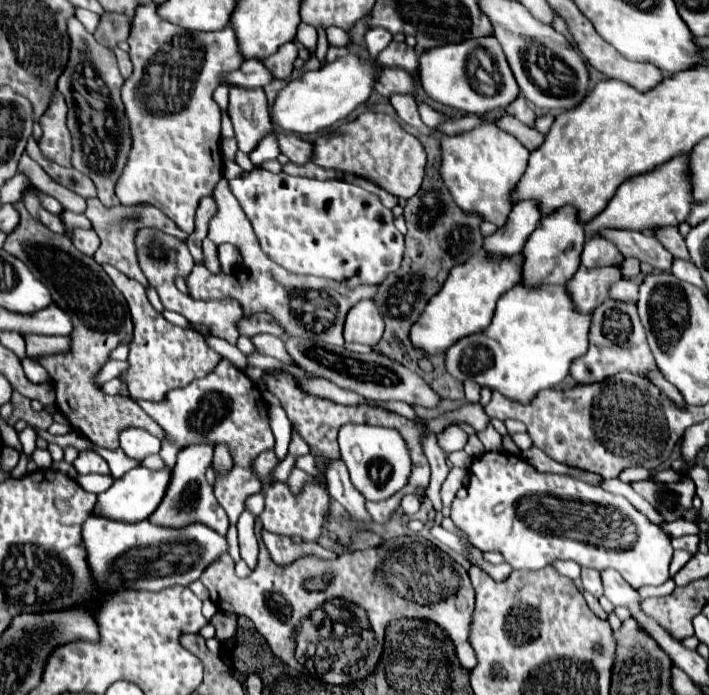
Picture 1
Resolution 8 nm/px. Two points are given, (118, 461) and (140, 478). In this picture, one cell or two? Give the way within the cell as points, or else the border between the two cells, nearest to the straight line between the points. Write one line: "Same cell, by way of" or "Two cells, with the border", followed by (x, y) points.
Two cells, with the border (113, 479), (121, 478), (123, 477), (123, 475), (125, 475), (125, 473), (131, 471), (131, 469), (136, 469), (142, 466)

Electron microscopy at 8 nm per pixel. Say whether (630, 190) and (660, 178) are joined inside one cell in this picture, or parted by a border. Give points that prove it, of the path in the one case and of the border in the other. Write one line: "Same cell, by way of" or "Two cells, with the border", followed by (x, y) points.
Same cell, by way of (646, 190)

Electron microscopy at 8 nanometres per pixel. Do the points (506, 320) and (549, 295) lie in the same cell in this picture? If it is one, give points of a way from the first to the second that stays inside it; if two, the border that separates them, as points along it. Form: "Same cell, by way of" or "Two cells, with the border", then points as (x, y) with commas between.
Same cell, by way of (529, 308)

